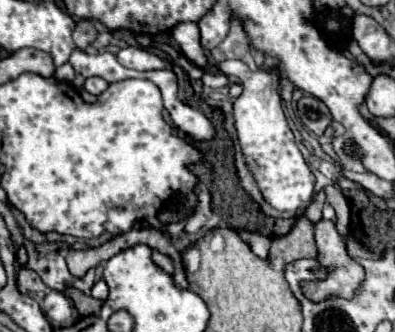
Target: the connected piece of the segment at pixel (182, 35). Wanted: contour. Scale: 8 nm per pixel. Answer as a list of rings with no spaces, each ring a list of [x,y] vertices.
[[[180,22],[172,28],[172,36],[178,42],[182,54],[198,66],[206,66],[206,56],[200,46],[200,30],[194,22]]]

